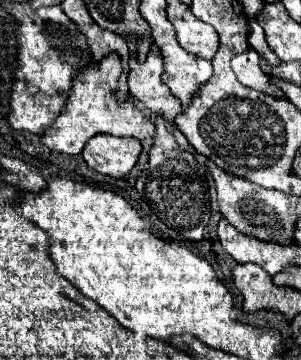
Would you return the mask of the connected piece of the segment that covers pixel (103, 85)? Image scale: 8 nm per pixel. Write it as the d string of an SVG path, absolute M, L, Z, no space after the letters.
M115 54L107 56L93 68L85 68L85 72L81 72L81 76L73 80L73 88L69 90L69 100L61 116L57 116L57 120L43 132L41 142L49 150L55 150L61 154L81 154L87 140L97 134L151 140L155 136L155 124L147 120L145 114L131 104L131 100L125 100L123 104L119 104L113 96L113 92L117 90L119 74L121 74L121 60Z

